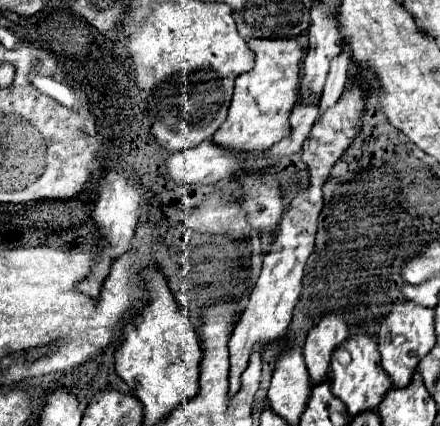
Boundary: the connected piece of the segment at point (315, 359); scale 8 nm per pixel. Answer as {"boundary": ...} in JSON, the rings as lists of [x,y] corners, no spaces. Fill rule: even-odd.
{"boundary":[[[324,315],[318,325],[308,331],[304,343],[304,359],[312,379],[312,385],[318,385],[328,377],[332,351],[348,337],[348,323],[338,315]]]}

